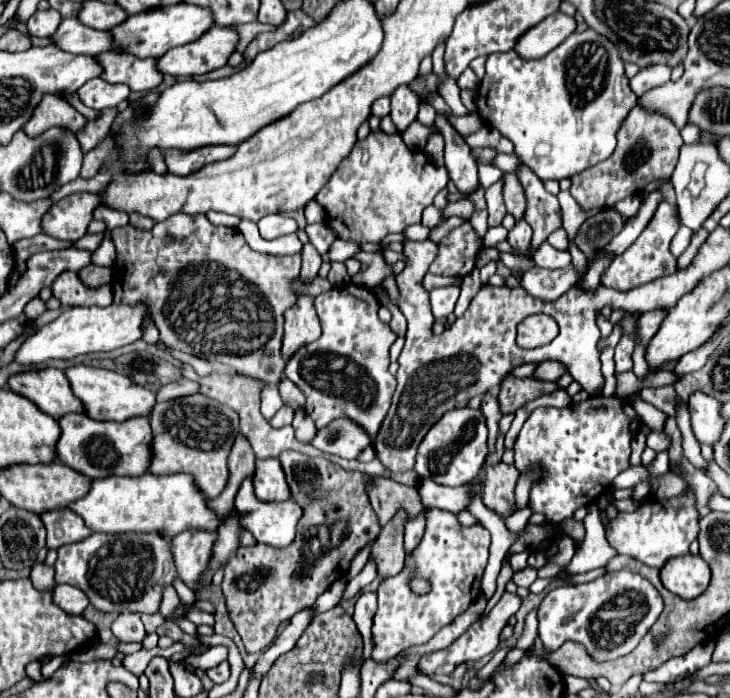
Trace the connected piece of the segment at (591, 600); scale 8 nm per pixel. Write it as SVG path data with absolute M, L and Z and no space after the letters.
M632 571L606 573L584 585L560 585L540 603L540 641L546 653L556 651L566 641L576 641L586 647L594 661L614 661L636 649L662 613L662 607L662 597L656 587Z

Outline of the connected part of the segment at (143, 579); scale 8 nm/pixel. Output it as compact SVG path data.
M92 533L84 541L58 549L54 579L56 583L82 589L100 611L154 615L160 609L164 587L172 585L178 577L170 549L170 539L158 533Z

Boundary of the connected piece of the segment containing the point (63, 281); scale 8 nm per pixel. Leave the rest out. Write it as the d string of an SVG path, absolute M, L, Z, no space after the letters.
M66 271L64 275L60 275L60 279L56 279L56 283L52 283L52 293L56 299L60 299L62 305L70 305L70 307L90 307L90 305L98 305L98 307L108 307L112 303L112 287L110 285L102 285L102 287L86 287L78 273L74 271Z

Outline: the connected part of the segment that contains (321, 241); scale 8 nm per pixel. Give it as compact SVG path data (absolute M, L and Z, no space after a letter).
M314 223L306 227L306 235L310 239L310 243L316 247L316 251L320 255L328 253L330 245L336 241L336 233L328 227L328 223Z

